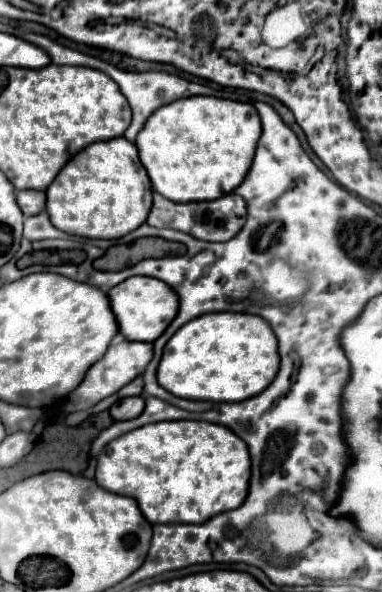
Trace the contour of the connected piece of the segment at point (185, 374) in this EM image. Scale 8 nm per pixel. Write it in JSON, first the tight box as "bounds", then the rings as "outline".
{"bounds":[157,313,279,403],"outline":[[[209,313],[183,325],[165,345],[157,369],[163,389],[183,399],[235,403],[263,393],[279,371],[277,337],[269,323],[249,313]]]}

